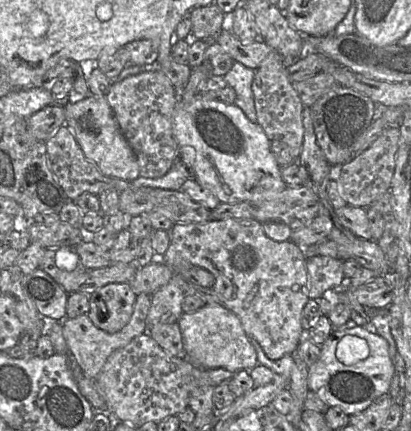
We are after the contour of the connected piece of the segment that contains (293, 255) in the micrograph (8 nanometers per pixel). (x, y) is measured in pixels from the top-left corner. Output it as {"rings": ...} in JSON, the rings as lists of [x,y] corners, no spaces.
{"rings":[[[228,218],[223,220],[210,219],[205,222],[177,222],[174,223],[169,233],[170,233],[170,244],[168,249],[166,250],[166,252],[162,257],[156,257],[155,259],[160,259],[163,263],[169,266],[173,270],[174,276],[168,284],[162,286],[154,294],[151,295],[151,299],[150,299],[151,305],[150,305],[149,313],[147,315],[147,329],[149,325],[155,325],[157,323],[171,324],[171,323],[178,322],[179,318],[183,314],[182,302],[185,297],[185,294],[182,291],[182,282],[185,280],[180,275],[180,269],[183,265],[192,264],[208,270],[214,276],[213,289],[216,292],[218,301],[239,318],[247,336],[249,338],[251,337],[255,339],[261,345],[264,353],[267,355],[268,358],[272,360],[278,360],[287,354],[292,354],[298,349],[299,344],[306,338],[306,331],[301,326],[301,314],[304,306],[309,300],[308,273],[306,269],[307,255],[305,254],[303,247],[299,247],[292,240],[277,242],[270,239],[264,233],[262,223],[254,218],[249,218],[249,219]]]}

